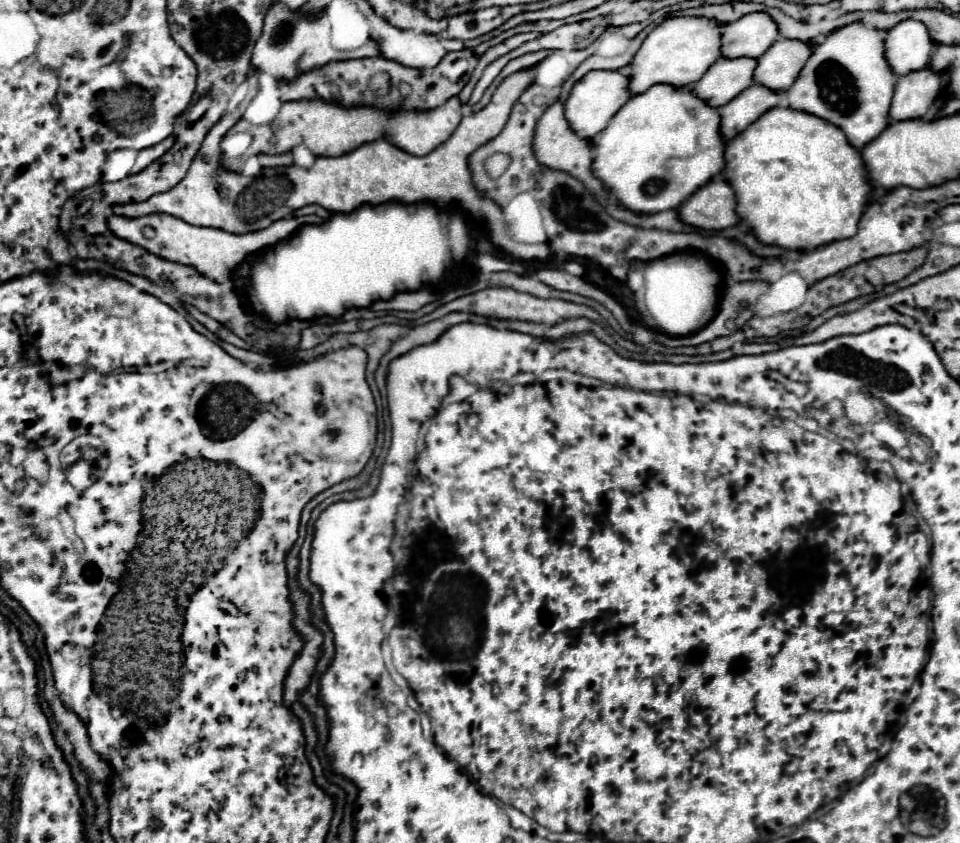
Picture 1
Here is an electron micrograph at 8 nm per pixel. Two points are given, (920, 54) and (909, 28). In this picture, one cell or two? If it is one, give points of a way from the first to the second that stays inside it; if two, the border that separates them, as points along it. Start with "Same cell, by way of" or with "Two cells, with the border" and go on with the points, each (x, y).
Same cell, by way of (920, 41)

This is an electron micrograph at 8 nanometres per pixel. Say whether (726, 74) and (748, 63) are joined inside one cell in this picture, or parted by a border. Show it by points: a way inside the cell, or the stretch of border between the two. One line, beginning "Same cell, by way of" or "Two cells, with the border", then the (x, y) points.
Same cell, by way of (737, 70)

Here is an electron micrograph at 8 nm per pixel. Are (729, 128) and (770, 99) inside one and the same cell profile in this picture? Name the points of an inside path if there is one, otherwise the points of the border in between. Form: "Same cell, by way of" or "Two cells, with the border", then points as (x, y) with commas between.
Same cell, by way of (729, 124)

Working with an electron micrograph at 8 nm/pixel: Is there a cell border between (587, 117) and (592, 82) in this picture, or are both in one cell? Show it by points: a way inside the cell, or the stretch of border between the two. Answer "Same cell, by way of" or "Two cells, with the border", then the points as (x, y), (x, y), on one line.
Same cell, by way of (591, 100)

